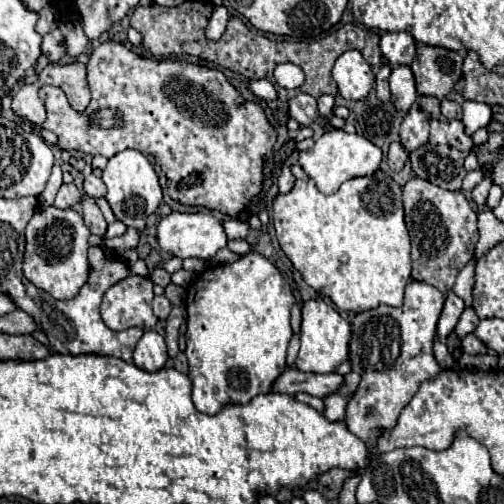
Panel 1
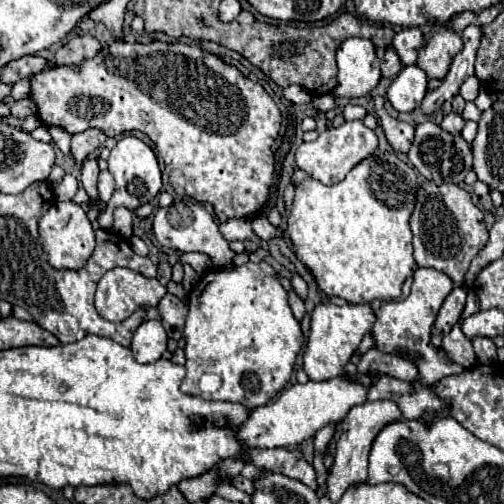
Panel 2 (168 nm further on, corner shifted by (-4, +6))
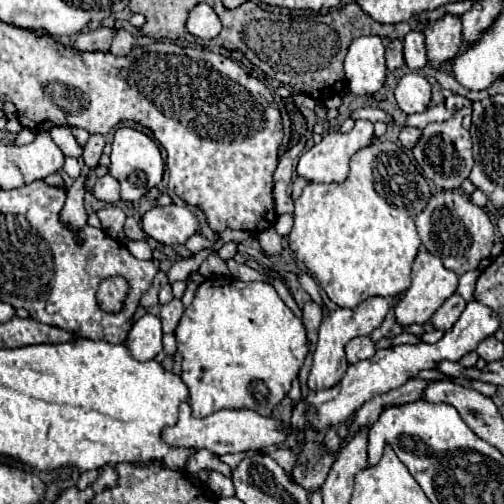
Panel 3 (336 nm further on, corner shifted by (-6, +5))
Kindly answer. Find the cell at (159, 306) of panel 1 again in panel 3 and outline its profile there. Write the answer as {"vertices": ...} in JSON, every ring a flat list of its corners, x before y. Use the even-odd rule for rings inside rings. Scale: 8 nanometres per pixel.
{"vertices":[[172,300,160,308,160,320,162,320,162,330,166,334,172,334,184,314,184,304,180,300]]}

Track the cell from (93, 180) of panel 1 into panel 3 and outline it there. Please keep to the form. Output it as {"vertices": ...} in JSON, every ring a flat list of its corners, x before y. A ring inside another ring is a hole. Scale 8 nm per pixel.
{"vertices":[[110,174,102,176,96,180,94,184,94,196,102,202,108,202,108,204,116,204,120,200,120,184,116,178,112,178]]}

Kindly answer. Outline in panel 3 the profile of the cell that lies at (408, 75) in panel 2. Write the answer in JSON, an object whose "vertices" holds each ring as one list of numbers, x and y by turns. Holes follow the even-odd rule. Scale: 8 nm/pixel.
{"vertices":[[412,72,412,74,406,74,400,78,394,94,396,94,398,106,406,114,416,114,416,112,424,112,428,108,430,98,432,98,432,86,424,76]]}

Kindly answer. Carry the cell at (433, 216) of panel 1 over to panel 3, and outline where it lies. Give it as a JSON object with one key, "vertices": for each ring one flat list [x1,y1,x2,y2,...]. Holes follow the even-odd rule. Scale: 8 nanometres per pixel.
{"vertices":[[438,192,430,198,424,212,416,216,416,228,422,244,428,252,442,258,444,266,462,276,468,270,476,270,482,258,490,256,494,244,494,224,488,214,474,206,470,198,460,192]]}

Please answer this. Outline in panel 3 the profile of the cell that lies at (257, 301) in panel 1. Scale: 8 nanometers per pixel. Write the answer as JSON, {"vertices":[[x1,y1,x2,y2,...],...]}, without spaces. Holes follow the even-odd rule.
{"vertices":[[208,278,200,284,192,304,174,332,178,352,182,354,182,382,188,388,188,402,194,418,210,416,224,408,250,408,270,416,278,402,290,392,292,380,308,354,308,340,302,320,280,300,266,282,242,282,232,278]]}

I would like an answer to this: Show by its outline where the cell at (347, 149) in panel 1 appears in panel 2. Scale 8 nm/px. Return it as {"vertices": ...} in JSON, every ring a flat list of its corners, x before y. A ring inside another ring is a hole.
{"vertices":[[348,121,342,127,328,127,320,137,312,143,302,143,296,151,296,165,304,169,310,177,318,179,324,185,336,185,340,183,352,167,356,167,360,161,374,155,378,149,378,137,372,129,364,127,362,121]]}

